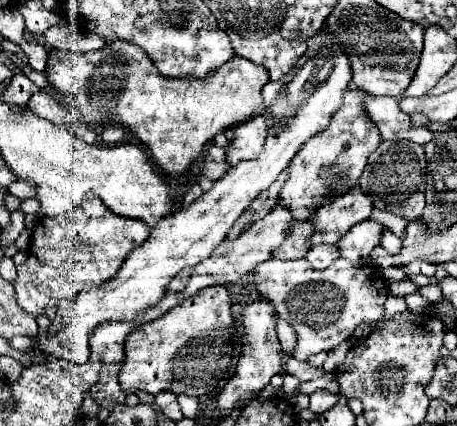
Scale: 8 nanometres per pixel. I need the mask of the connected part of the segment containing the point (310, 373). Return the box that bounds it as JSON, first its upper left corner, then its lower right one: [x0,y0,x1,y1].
[285,358,323,382]

